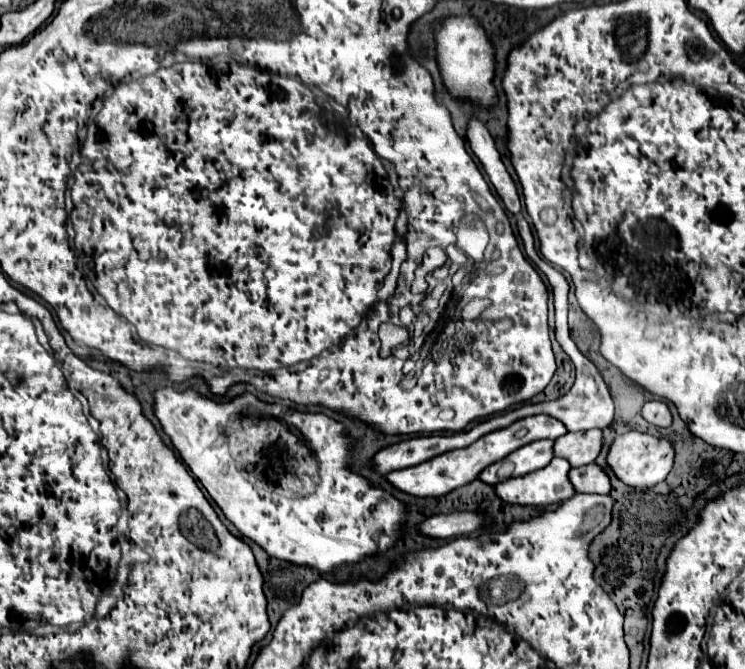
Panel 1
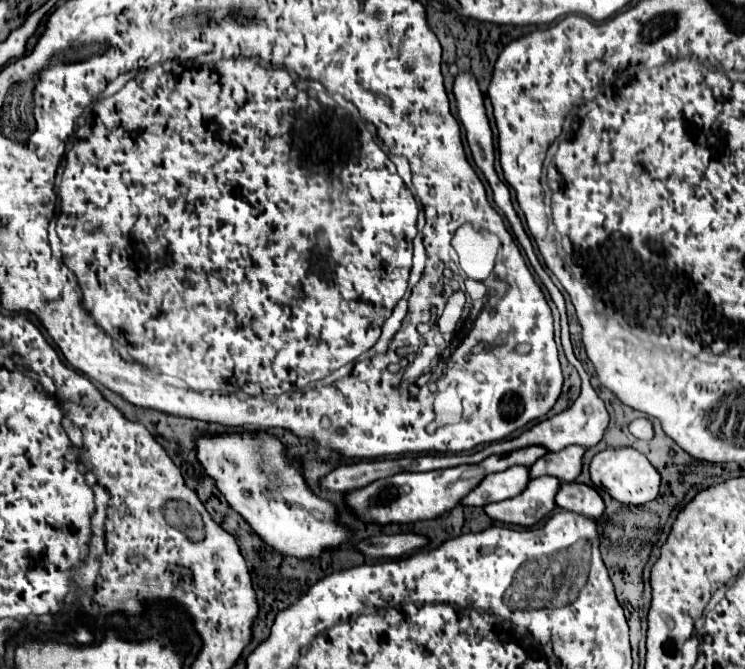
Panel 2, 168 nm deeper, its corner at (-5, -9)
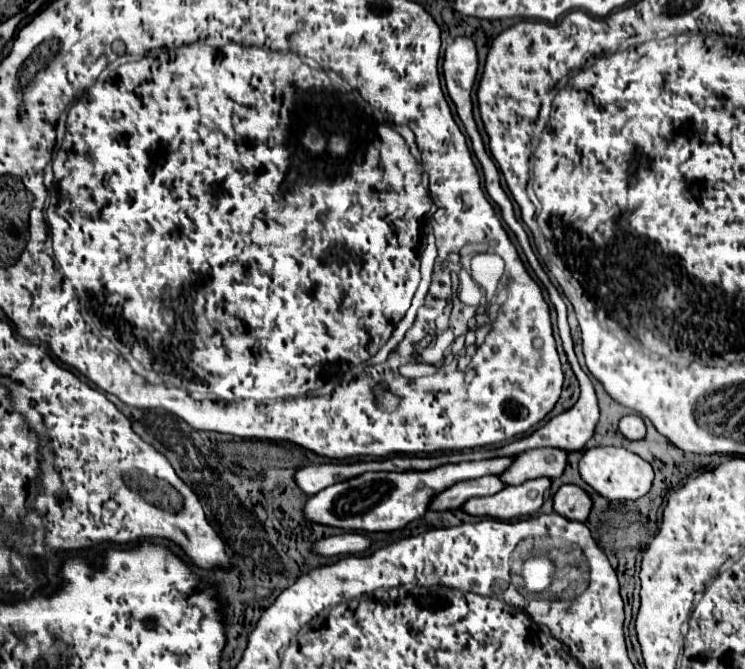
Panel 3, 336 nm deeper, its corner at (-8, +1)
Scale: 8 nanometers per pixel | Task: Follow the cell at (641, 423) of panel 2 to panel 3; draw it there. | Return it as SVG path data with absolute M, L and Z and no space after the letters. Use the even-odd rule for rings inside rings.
M627 414L627 416L623 416L621 422L619 422L619 430L623 432L625 438L631 438L631 440L645 438L645 434L647 434L643 416L639 416L639 414Z

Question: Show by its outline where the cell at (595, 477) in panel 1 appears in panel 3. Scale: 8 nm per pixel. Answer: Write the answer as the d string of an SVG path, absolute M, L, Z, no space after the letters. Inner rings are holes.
M563 484L553 498L553 508L555 512L567 516L569 520L585 522L593 508L593 500L577 484Z

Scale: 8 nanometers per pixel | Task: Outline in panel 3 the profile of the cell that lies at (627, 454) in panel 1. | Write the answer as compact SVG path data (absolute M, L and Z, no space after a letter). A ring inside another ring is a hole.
M593 446L587 448L579 460L579 472L581 478L593 486L599 494L603 494L609 502L613 500L637 500L641 496L645 496L651 486L653 486L653 466L643 460L641 456L619 448L619 446Z

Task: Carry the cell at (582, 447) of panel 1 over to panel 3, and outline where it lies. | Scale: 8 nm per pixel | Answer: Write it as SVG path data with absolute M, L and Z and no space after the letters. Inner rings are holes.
M535 448L519 454L515 462L505 470L503 480L509 486L523 484L533 478L549 476L557 478L567 466L567 452L561 448Z

